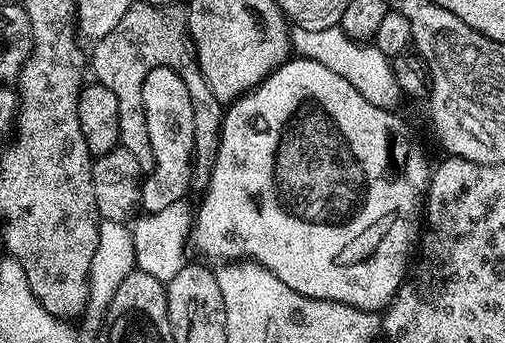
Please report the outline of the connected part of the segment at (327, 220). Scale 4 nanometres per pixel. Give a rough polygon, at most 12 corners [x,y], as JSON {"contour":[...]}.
{"contour":[[300,57],[224,108],[193,243],[380,312],[430,164]]}

